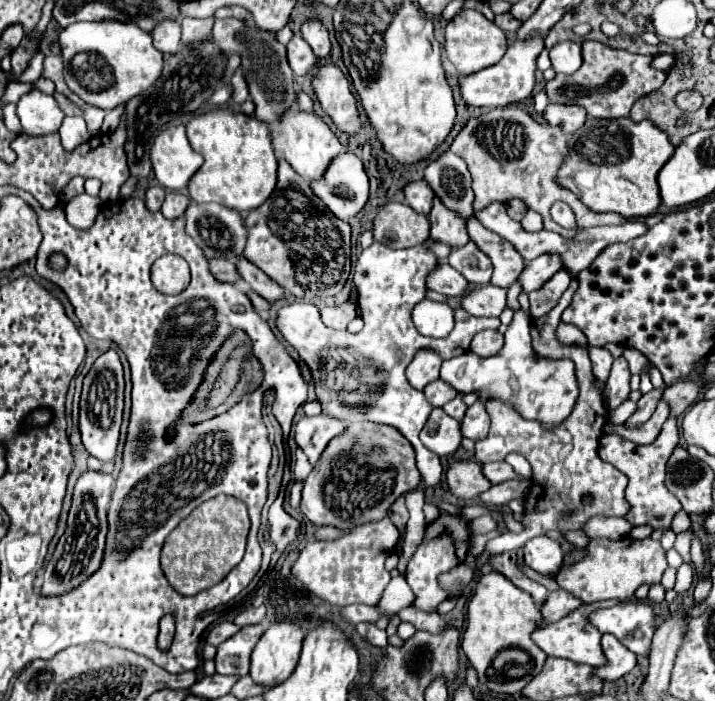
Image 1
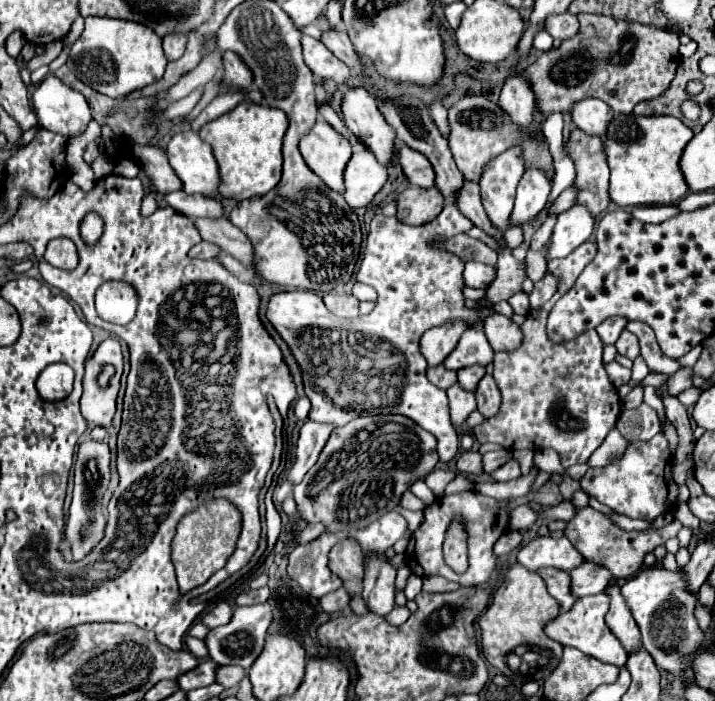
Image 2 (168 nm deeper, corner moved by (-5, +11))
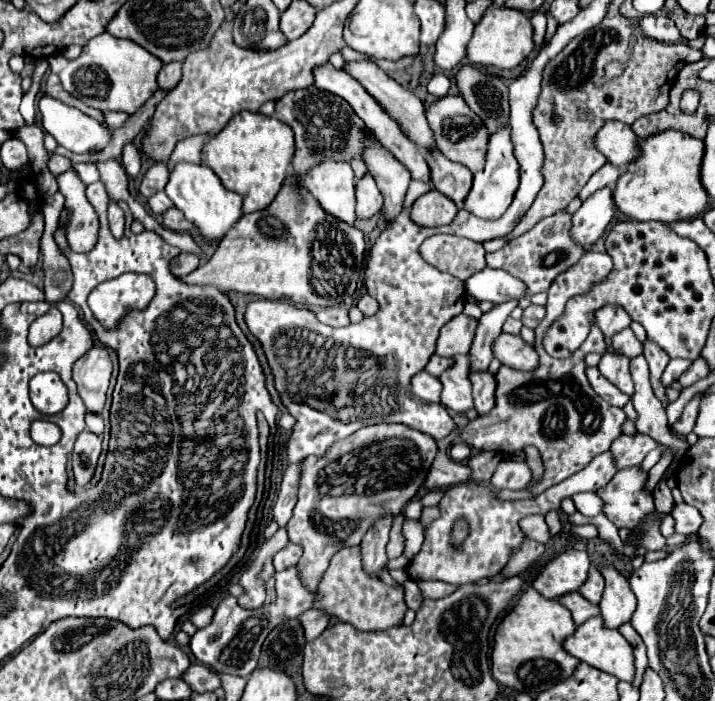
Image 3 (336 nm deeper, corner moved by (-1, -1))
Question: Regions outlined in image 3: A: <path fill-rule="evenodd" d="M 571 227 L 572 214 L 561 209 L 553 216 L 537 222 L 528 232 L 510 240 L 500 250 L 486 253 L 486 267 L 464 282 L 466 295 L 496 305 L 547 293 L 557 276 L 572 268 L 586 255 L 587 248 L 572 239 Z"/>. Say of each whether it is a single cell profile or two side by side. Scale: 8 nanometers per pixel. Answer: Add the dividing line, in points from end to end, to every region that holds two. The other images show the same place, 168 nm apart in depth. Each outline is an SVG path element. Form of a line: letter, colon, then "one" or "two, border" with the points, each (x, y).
A: two, border (486, 267), (508, 271), (526, 286), (526, 293), (528, 295)

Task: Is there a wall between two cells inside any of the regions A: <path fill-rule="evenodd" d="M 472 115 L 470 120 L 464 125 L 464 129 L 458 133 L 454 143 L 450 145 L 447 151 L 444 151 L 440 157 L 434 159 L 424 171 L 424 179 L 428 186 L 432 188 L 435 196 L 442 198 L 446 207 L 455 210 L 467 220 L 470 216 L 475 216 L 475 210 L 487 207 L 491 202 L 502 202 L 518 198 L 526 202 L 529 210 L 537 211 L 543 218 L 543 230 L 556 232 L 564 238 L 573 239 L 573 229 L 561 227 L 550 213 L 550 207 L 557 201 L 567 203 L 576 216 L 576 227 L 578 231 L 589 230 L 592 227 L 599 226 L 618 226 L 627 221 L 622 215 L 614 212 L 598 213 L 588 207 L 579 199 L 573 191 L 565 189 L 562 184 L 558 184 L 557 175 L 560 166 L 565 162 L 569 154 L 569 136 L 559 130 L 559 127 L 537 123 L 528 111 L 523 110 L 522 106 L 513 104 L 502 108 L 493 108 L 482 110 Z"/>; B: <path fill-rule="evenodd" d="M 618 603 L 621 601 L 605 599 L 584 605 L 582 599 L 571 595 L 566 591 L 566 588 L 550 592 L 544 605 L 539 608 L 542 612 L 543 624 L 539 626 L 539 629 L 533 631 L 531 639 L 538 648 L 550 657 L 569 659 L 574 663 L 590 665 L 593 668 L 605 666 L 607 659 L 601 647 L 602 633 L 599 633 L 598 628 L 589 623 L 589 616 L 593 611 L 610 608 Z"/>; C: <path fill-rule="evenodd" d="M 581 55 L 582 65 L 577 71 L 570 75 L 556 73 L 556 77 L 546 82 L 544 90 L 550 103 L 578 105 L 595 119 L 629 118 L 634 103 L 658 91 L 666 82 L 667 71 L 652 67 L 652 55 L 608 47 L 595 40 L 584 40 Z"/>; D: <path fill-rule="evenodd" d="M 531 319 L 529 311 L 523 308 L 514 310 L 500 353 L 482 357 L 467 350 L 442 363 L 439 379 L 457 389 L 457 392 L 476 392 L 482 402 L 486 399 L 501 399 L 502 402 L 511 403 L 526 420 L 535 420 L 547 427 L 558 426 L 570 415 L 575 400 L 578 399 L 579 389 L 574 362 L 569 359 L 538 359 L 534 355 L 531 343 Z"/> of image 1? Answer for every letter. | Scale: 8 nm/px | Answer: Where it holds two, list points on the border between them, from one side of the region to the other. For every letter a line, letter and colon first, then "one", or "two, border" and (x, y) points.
A: two, border (449, 149), (463, 160), (470, 173), (470, 185), (473, 192), (472, 207), (474, 210)
B: two, border (582, 604), (564, 617), (543, 624)
C: one
D: one

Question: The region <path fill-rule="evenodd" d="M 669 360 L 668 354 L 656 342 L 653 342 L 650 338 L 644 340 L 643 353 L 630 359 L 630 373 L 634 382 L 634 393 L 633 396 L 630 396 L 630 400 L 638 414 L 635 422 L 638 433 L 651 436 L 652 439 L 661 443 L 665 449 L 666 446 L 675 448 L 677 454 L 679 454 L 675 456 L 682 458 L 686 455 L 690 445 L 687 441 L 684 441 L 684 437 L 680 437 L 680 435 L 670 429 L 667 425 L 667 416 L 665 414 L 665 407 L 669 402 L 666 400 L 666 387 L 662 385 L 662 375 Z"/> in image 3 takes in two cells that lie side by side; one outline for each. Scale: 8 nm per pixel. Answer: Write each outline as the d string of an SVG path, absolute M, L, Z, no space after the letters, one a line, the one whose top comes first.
M646 338L643 342L643 356L648 362L652 391L659 398L660 404L666 407L669 402L666 400L666 387L662 385L662 375L670 357L663 351L663 348L650 338Z
M643 353L630 359L630 373L634 382L634 393L630 400L638 414L635 422L638 433L651 436L665 449L666 446L675 448L679 454L675 455L677 458L684 457L690 445L667 425L666 410L652 391L648 362Z

